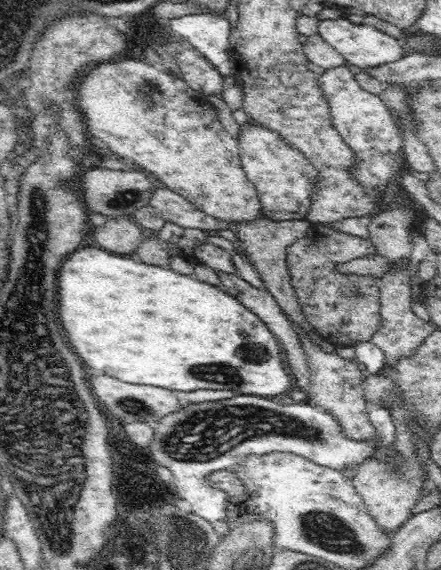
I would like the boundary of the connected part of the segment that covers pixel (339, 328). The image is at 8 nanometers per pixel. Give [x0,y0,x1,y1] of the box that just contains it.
[286,224,382,348]

